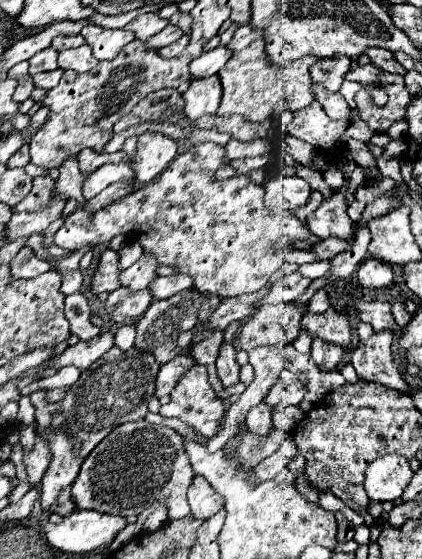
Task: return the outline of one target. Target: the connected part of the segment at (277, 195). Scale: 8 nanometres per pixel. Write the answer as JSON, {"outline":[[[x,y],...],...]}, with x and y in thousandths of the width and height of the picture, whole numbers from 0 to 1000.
{"outline":[[[661,313],[628,331],[628,370],[642,377],[690,377],[718,370],[737,349],[732,327],[713,317]]]}

